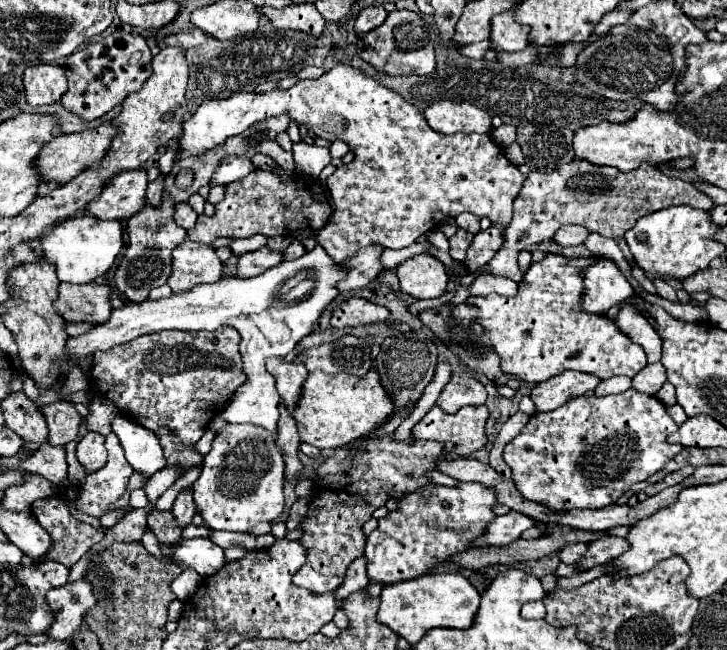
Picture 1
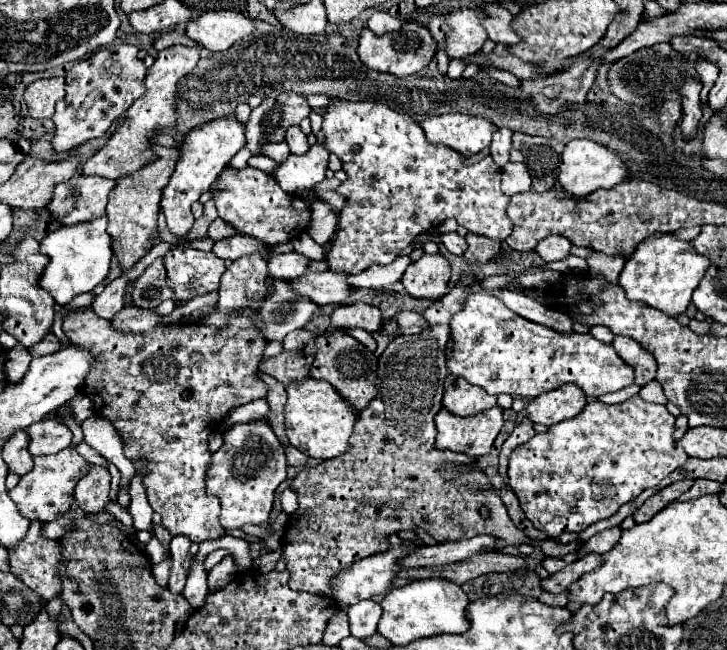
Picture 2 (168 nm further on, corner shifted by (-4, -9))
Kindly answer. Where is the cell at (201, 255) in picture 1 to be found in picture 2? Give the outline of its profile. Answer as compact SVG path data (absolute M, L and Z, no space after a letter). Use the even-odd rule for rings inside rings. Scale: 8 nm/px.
M174 246L164 254L168 286L178 300L188 300L198 294L218 290L220 278L226 270L224 260L214 252L194 250L190 246Z

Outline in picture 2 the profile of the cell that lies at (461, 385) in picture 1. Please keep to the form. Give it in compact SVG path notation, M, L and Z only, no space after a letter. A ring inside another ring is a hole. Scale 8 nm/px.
M448 374L444 382L444 408L458 416L472 416L496 404L496 396L486 394L482 388Z

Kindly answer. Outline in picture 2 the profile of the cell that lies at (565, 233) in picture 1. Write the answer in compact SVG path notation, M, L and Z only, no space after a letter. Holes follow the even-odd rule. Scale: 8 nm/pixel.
M550 236L544 238L542 242L538 242L538 246L534 248L534 252L544 260L544 262L554 262L554 260L562 260L568 256L572 244L570 240L562 238L562 236Z

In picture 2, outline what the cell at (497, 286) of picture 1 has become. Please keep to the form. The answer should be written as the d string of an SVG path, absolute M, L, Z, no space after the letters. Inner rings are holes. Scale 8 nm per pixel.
M498 290L496 296L516 314L520 314L522 318L542 324L542 326L550 326L552 330L562 330L562 334L574 334L572 322L570 318L566 318L564 312L558 312L550 306L540 304L536 298L526 296L522 292L512 292L512 290Z

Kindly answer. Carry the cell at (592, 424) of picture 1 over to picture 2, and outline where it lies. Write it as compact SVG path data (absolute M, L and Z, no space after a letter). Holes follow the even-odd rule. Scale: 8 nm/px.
M638 394L614 406L594 400L588 402L578 416L558 422L550 426L546 434L536 434L526 444L514 448L508 464L510 488L518 496L526 518L536 530L548 536L582 532L590 524L616 514L622 504L634 500L642 490L656 488L660 480L688 460L688 454L676 448L672 434L674 416L662 404L644 402Z

